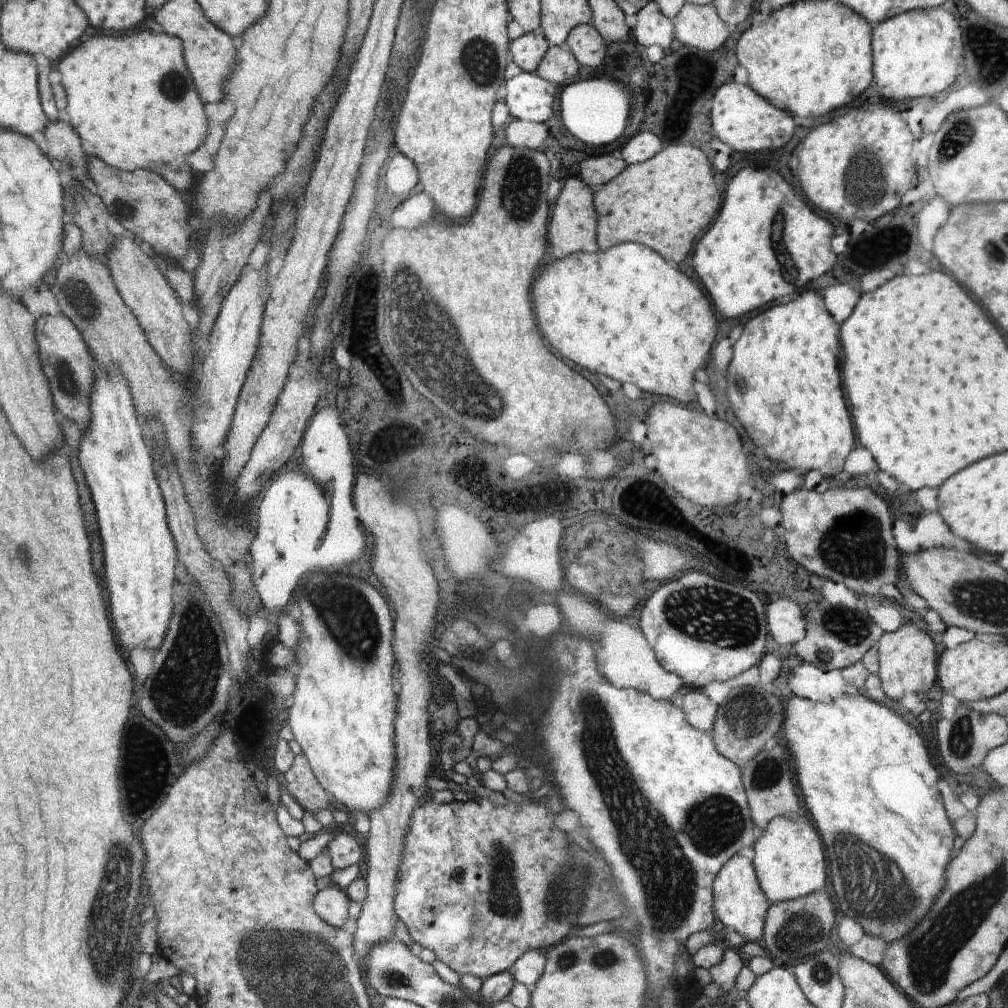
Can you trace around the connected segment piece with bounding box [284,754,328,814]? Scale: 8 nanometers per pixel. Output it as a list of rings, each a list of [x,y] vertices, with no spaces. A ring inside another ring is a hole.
[[[303,754],[293,758],[292,766],[285,772],[284,787],[300,803],[305,811],[317,811],[328,806],[328,794],[318,782],[312,766]]]

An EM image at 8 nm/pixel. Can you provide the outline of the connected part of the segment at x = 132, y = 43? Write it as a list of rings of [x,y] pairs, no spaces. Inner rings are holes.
[[[151,29],[134,34],[112,36],[96,34],[71,50],[58,62],[61,85],[67,94],[66,120],[77,131],[89,153],[118,170],[134,171],[160,166],[178,168],[182,158],[194,152],[206,136],[206,115],[186,61],[183,42],[178,37],[155,33]]]

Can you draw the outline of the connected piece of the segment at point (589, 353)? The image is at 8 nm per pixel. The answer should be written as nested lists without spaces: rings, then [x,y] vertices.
[[[622,242],[603,251],[558,256],[538,272],[531,286],[531,300],[538,326],[548,344],[578,366],[606,374],[618,382],[632,382],[640,390],[696,404],[694,372],[708,362],[716,336],[716,320],[709,298],[688,276],[670,268],[651,248]]]

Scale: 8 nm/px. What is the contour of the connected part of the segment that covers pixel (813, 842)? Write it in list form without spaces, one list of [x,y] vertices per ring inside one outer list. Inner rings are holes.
[[[774,817],[753,844],[756,858],[752,862],[762,893],[770,904],[795,900],[820,893],[826,887],[826,860],[823,842],[812,821]]]

